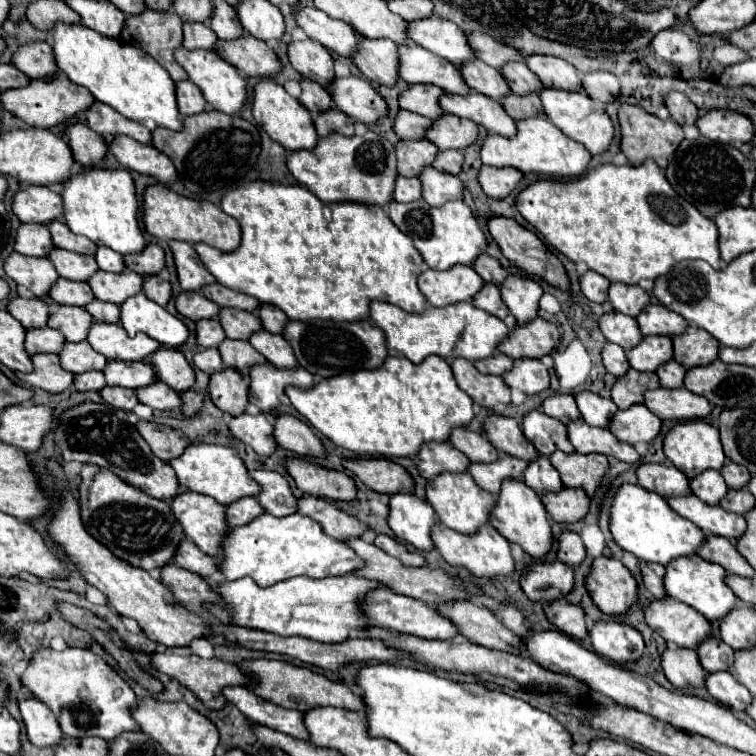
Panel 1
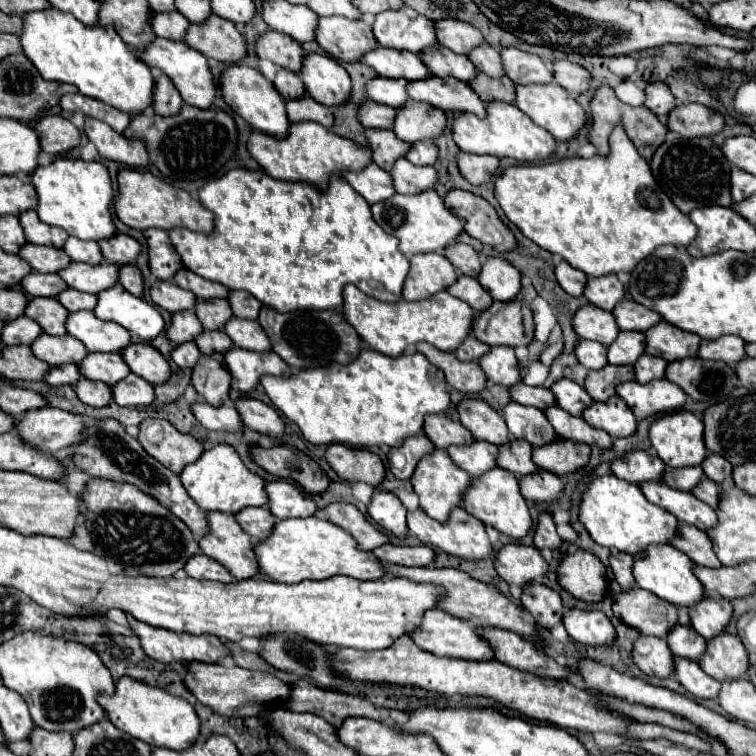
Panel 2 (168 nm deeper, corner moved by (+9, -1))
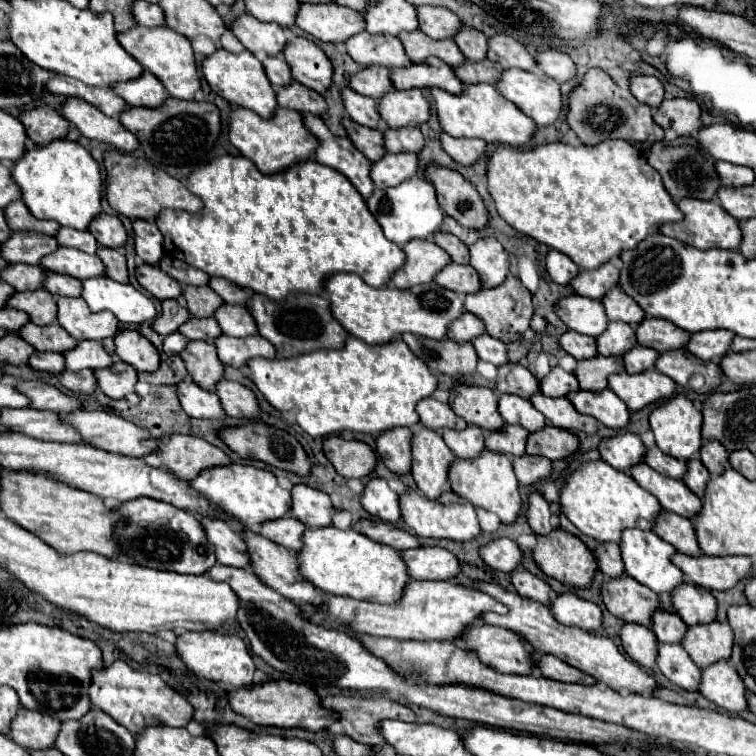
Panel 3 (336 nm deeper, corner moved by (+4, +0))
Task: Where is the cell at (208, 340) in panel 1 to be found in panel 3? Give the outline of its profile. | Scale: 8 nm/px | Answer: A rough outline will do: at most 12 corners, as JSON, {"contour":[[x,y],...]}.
{"contour":[[175,298],[161,302],[151,326],[167,336],[189,320],[187,308]]}

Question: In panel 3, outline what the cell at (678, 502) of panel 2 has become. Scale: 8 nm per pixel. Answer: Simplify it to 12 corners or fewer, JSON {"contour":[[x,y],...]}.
{"contour":[[645,462],[629,474],[665,510],[693,520],[701,510],[683,480],[651,470]]}

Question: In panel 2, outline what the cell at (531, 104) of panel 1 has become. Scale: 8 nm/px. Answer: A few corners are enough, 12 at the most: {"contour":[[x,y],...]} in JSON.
{"contour":[[478,73],[472,89],[484,103],[514,103],[516,83]]}

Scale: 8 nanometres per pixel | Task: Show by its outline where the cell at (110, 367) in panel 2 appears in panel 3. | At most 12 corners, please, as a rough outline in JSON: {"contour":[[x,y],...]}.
{"contour":[[79,340],[63,352],[67,370],[111,366],[99,340]]}

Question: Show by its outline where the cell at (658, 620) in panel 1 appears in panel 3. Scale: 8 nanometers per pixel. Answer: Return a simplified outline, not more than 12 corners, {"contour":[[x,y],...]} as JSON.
{"contour":[[627,574],[603,582],[613,616],[651,626],[657,594]]}

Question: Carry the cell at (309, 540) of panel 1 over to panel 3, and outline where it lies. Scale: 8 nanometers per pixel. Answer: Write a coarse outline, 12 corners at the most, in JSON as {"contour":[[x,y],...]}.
{"contour":[[309,528],[297,554],[321,592],[395,604],[401,552],[349,530]]}

